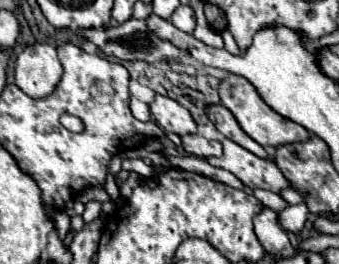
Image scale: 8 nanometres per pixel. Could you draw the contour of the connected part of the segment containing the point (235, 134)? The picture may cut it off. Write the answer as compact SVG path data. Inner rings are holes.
M221 103L211 105L211 107L207 109L207 115L209 115L209 119L215 123L217 131L223 133L223 135L227 135L227 139L235 141L237 145L243 145L247 151L255 153L257 157L267 157L265 149L263 149L257 141L253 141L253 139L239 127L239 123L235 121L235 115L233 115L225 105L221 105Z

